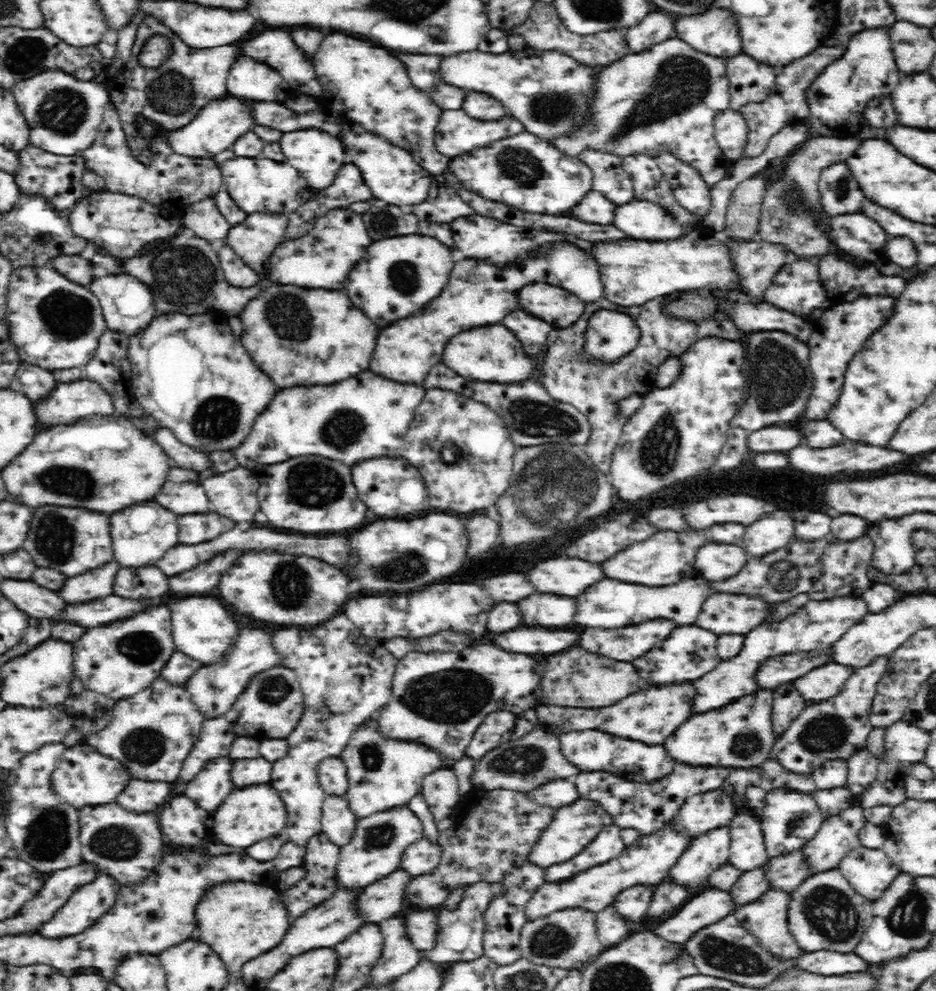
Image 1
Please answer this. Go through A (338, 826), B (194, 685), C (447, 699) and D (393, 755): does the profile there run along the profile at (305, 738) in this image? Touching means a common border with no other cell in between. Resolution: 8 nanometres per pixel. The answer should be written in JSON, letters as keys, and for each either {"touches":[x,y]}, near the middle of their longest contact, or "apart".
{"A":{"touches":[321,814]},"B":{"touches":[277,648]},"C":{"touches":[391,687]},"D":{"touches":[352,732]}}

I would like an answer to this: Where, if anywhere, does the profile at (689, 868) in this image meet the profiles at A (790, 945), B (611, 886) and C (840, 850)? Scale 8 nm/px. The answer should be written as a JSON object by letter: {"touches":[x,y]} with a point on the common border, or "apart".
{"A":"apart","B":{"touches":[681,856]},"C":"apart"}

